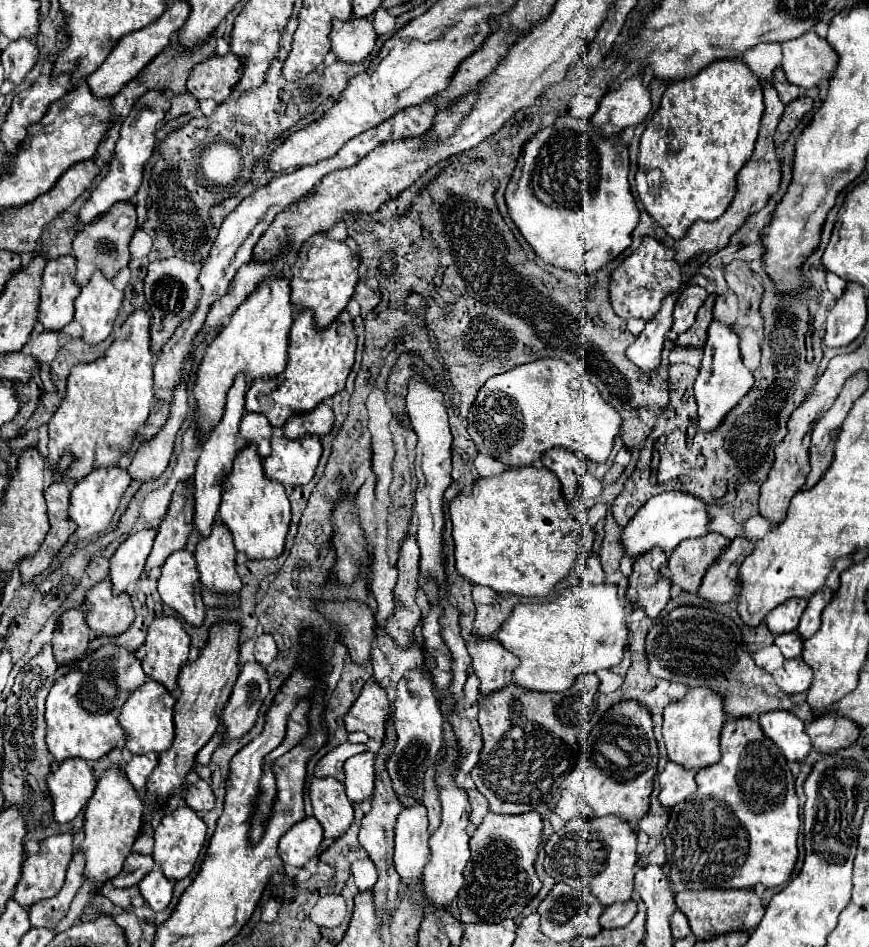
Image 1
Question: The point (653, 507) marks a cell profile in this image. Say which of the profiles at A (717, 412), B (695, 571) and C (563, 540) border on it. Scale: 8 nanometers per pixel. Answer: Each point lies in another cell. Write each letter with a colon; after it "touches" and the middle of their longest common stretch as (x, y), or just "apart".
A: apart
B: touches (686, 539)
C: apart

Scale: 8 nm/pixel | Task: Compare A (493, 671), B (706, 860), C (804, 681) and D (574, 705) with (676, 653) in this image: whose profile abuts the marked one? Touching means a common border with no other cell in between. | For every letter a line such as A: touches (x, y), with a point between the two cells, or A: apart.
A: apart
B: touches (769, 711)
C: touches (782, 689)
D: apart

